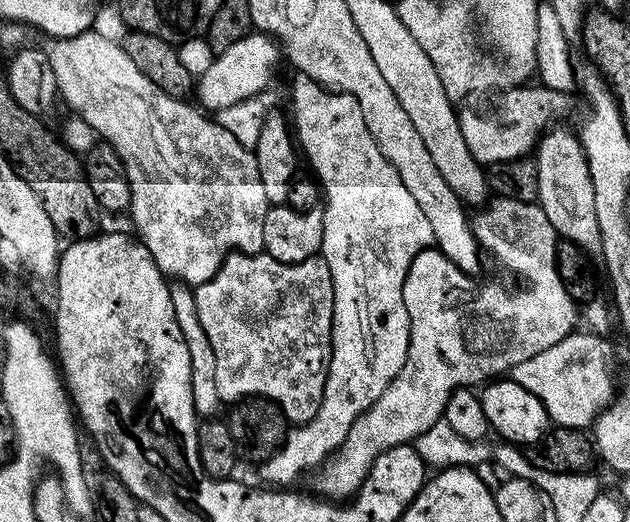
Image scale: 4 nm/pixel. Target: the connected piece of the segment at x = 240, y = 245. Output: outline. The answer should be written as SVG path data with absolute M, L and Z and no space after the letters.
M89 30L65 40L53 39L49 43L52 45L47 45L46 48L48 61L54 70L59 99L65 100L73 108L71 111L84 119L92 127L95 135L120 155L120 161L126 170L126 178L130 182L130 194L132 195L130 217L132 216L133 222L136 223L135 235L140 243L146 246L146 250L150 250L150 254L156 260L156 265L160 267L161 272L173 281L195 286L209 280L218 271L220 264L230 252L263 253L263 219L266 218L270 205L266 198L266 189L262 187L262 178L258 178L258 162L255 151L242 146L242 142L238 142L238 138L234 138L234 134L230 134L230 130L222 130L222 126L217 124L211 115L205 114L199 107L191 108L187 104L189 102L187 99L167 96L158 86L154 86L154 82L150 82L150 78L146 78L146 74L142 74L142 70L138 70L138 66L134 66L134 62L130 62L130 54L126 54L123 43L116 41L115 44L110 37L103 36L102 33L96 31Z

